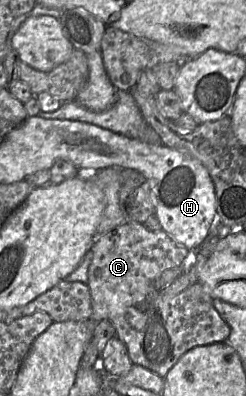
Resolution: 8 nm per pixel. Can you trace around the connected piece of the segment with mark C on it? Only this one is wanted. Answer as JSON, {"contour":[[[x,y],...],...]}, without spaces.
{"contour":[[[122,223],[108,233],[96,238],[93,257],[88,269],[88,288],[91,294],[91,320],[99,323],[110,321],[116,335],[127,347],[133,364],[143,366],[161,377],[165,377],[179,358],[188,350],[213,343],[225,342],[230,334],[228,323],[213,306],[213,299],[200,283],[184,289],[172,297],[162,297],[155,288],[156,280],[166,270],[179,267],[188,250],[178,244],[165,231],[149,231],[142,223]]]}

